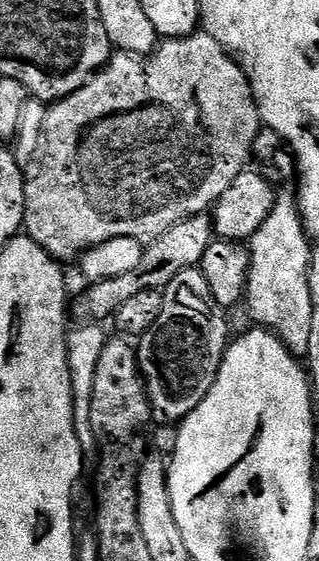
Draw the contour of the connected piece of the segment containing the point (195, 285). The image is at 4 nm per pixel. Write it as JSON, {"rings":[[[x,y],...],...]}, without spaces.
{"rings":[[[201,269],[179,272],[179,276],[175,276],[175,280],[171,280],[171,284],[165,287],[161,299],[163,308],[159,312],[159,320],[155,320],[152,328],[141,335],[136,343],[137,359],[152,413],[156,417],[158,414],[165,422],[180,424],[191,412],[195,412],[195,408],[199,408],[199,404],[203,404],[203,400],[211,392],[231,335],[229,326],[225,323],[227,312],[215,300],[215,296],[211,296],[211,284],[207,284]]]}

